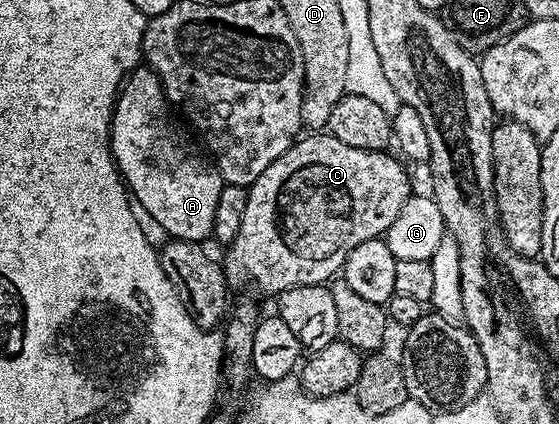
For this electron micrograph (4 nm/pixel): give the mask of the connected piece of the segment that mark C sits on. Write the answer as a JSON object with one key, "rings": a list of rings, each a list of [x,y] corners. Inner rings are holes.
{"rings":[[[330,133],[309,134],[313,135],[298,138],[249,184],[247,209],[243,209],[239,233],[235,233],[223,258],[225,281],[230,288],[250,283],[263,294],[276,297],[299,285],[328,284],[344,268],[351,249],[363,245],[363,241],[382,238],[391,221],[399,217],[399,209],[409,200],[411,188],[406,164],[396,154],[345,145]]]}

